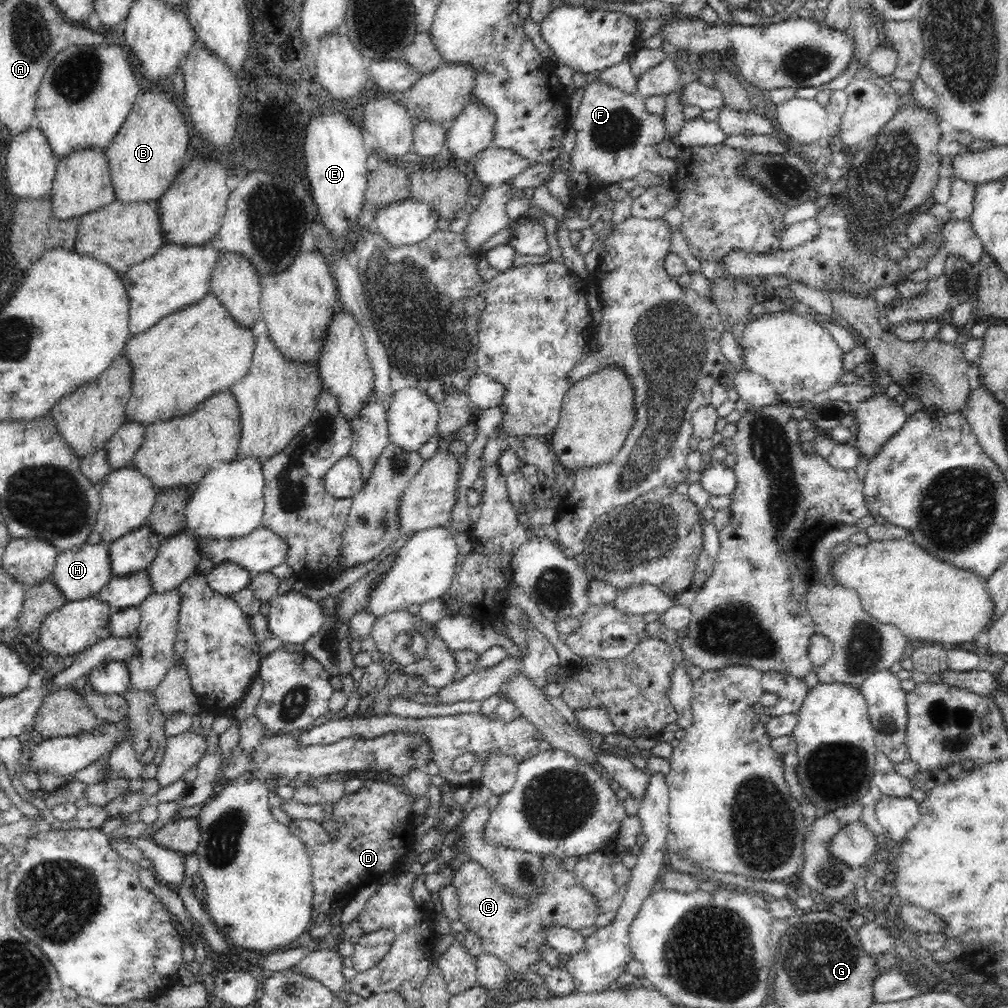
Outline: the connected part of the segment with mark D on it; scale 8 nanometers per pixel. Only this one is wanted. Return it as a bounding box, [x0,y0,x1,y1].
[288,780,415,916]

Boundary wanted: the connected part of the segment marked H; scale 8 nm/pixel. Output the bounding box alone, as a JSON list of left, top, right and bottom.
[52,542,113,601]

